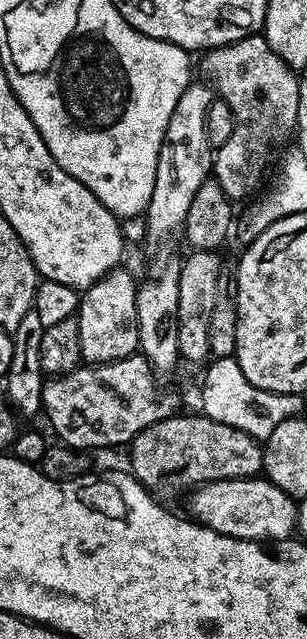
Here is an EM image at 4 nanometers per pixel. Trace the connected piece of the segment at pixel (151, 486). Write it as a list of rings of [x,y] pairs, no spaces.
[[[175,415],[160,419],[141,429],[128,446],[128,452],[130,452],[129,472],[151,495],[163,502],[170,501],[173,497],[180,496],[181,493],[183,495],[189,494],[198,486],[207,485],[213,481],[256,477],[262,473],[262,445],[259,438],[248,435],[236,427],[228,427],[228,423],[223,421],[217,421],[205,415],[197,416]]]

